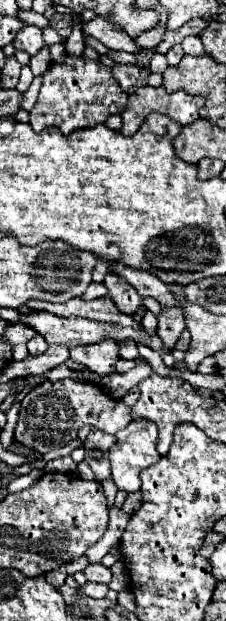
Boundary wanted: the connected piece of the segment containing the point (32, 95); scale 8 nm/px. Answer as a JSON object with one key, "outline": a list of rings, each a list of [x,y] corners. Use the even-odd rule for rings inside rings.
{"outline":[[[40,75],[40,77],[36,77],[36,79],[32,81],[32,85],[30,85],[30,89],[26,91],[26,95],[24,95],[22,103],[18,105],[20,109],[24,109],[24,111],[30,111],[30,109],[34,107],[34,103],[36,103],[36,97],[38,97],[38,89],[40,89],[40,83],[42,83],[42,75]]]}

